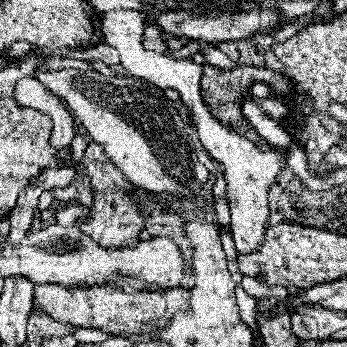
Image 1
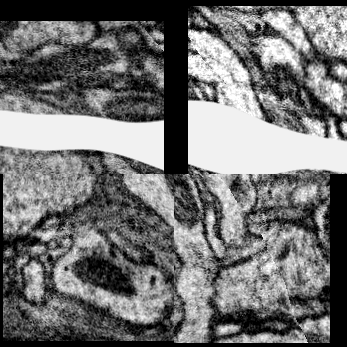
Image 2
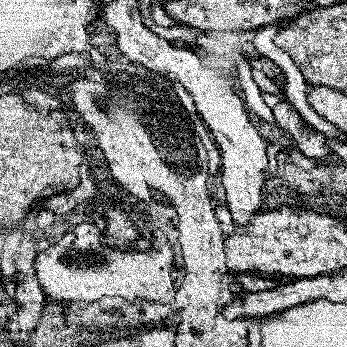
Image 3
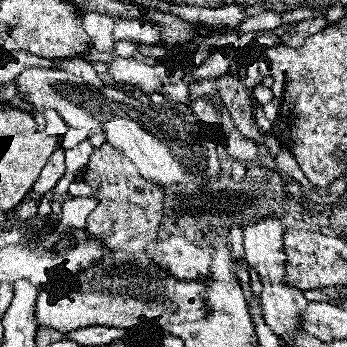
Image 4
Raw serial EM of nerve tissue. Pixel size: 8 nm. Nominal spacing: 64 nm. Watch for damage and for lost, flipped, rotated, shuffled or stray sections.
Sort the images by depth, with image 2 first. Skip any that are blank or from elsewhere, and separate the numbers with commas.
2, 3, 1, 4

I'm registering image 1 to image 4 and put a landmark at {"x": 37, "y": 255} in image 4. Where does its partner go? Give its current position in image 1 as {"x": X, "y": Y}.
{"x": 29, "y": 256}

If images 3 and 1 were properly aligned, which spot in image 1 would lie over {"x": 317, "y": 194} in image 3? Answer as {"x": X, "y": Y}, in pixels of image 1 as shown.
{"x": 321, "y": 208}

